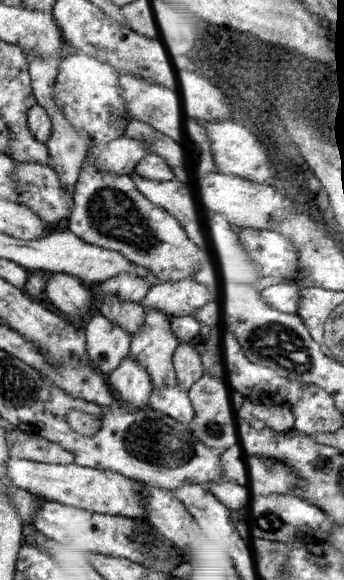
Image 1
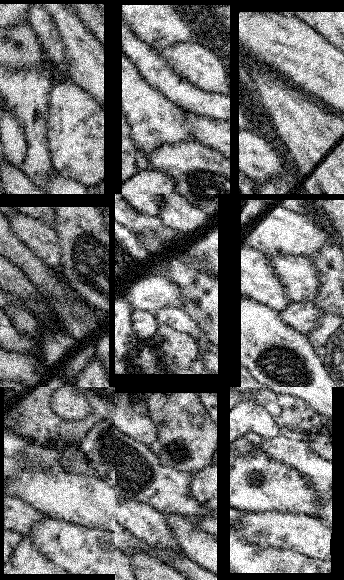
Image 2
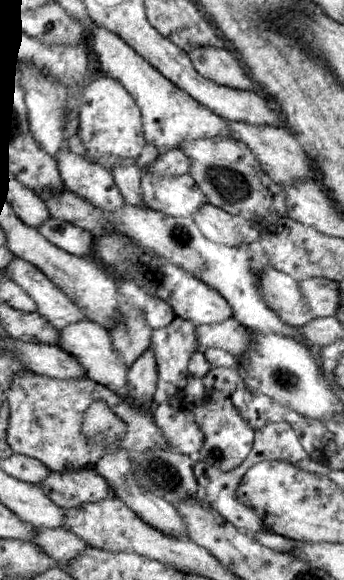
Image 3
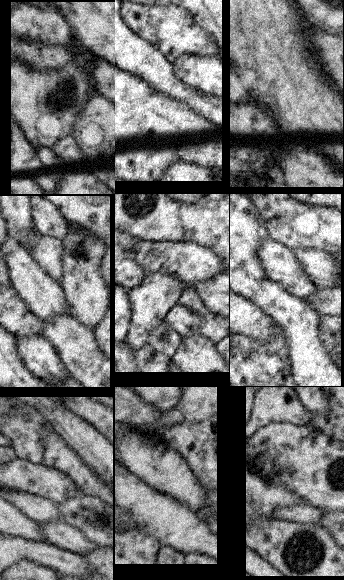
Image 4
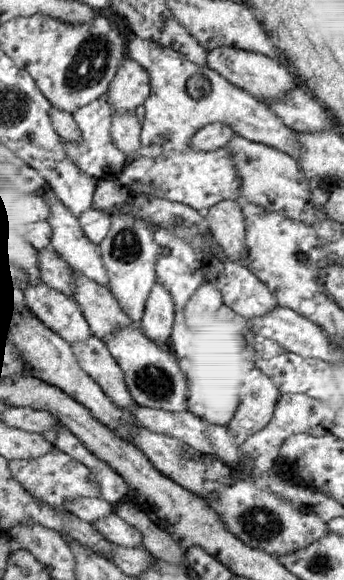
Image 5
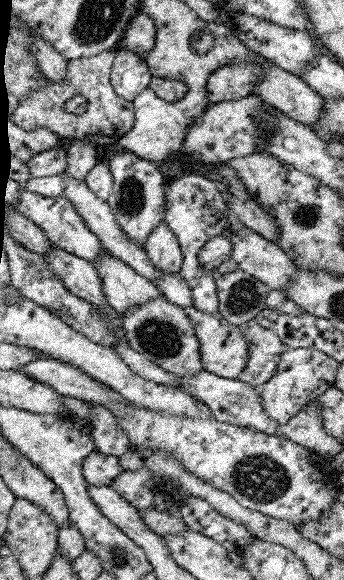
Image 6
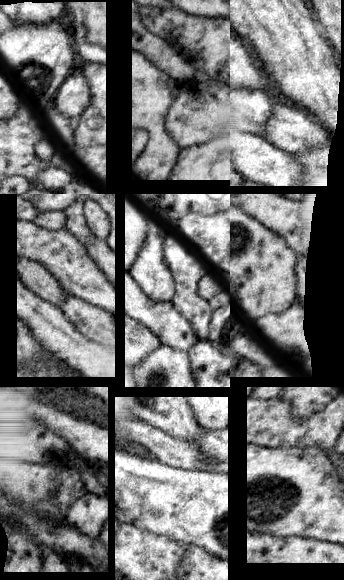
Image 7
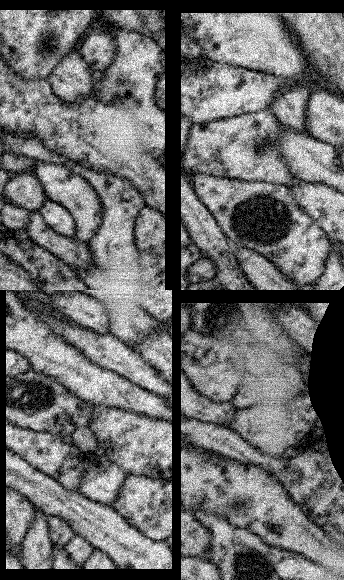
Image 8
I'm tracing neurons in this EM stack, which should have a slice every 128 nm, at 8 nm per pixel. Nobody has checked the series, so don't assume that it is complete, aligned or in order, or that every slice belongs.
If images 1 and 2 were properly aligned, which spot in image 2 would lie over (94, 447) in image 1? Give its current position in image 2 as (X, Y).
(66, 456)

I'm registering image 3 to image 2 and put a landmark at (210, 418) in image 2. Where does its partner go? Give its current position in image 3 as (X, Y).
(239, 431)

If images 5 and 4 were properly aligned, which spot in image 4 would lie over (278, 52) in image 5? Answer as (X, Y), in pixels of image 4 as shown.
(249, 67)

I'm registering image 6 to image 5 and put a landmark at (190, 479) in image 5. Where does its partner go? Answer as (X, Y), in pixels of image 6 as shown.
(190, 435)

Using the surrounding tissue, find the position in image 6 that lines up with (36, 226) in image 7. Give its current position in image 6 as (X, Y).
(42, 189)

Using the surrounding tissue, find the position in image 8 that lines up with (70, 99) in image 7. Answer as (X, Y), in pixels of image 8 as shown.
(87, 58)

